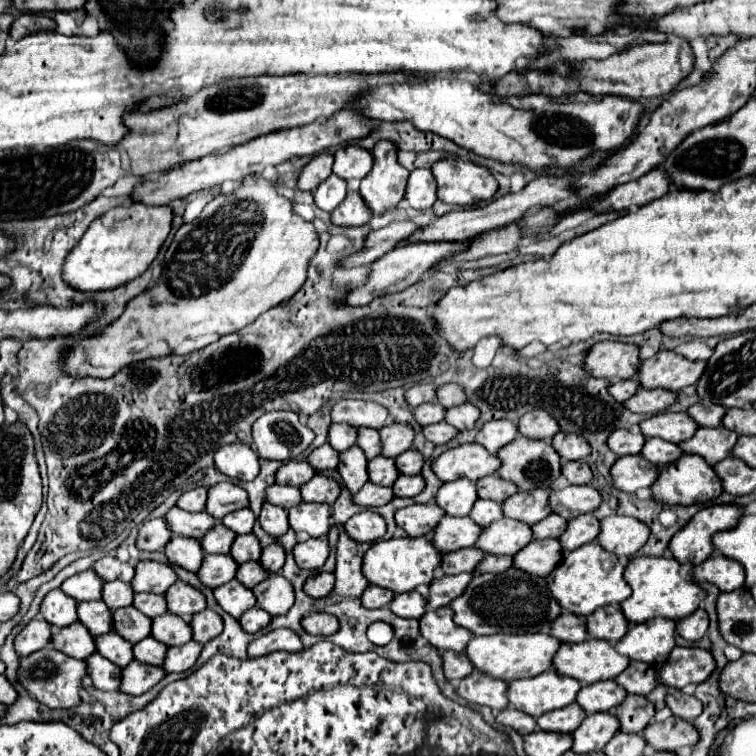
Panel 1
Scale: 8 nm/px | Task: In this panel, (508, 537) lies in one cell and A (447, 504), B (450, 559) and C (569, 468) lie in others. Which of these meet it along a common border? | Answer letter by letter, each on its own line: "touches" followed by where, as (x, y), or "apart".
A: apart
B: touches (479, 549)
C: apart

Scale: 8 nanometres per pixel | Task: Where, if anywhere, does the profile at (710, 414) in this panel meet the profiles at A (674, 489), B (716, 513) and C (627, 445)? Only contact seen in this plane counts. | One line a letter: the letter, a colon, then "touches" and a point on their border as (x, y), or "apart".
A: apart
B: apart
C: apart

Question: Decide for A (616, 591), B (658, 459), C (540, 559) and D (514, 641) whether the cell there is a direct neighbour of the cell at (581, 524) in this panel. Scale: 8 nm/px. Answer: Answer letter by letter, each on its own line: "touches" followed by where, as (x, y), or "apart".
A: touches (579, 547)
B: apart
C: touches (560, 546)
D: apart

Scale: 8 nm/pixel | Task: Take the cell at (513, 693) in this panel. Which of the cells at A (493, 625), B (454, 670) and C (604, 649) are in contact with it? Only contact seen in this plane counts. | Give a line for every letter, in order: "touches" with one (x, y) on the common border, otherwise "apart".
A: apart
B: apart
C: touches (566, 676)

